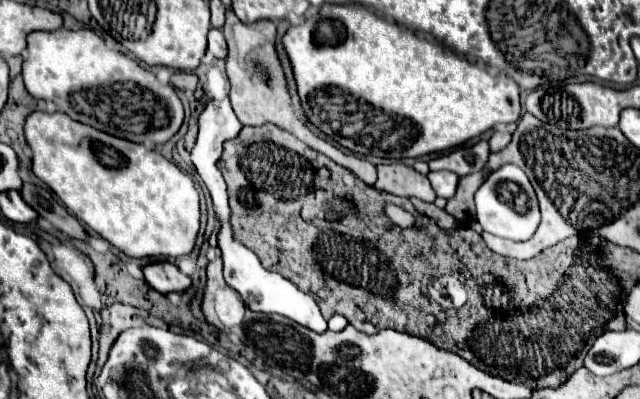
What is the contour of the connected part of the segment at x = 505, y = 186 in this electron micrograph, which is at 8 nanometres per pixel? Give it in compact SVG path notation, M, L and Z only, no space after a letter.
M504 164L502 168L490 172L476 192L476 216L484 232L514 242L530 240L540 224L540 210L528 176L514 164Z

